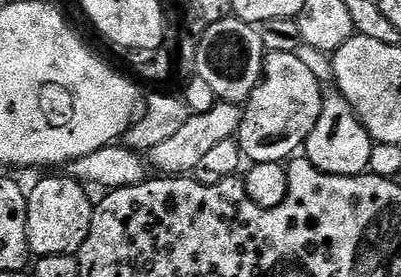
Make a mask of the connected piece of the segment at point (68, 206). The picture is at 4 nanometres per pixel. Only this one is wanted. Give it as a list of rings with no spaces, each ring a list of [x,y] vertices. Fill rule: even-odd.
[[[67,175],[44,177],[33,189],[27,190],[26,235],[29,250],[37,258],[79,254],[82,243],[86,243],[86,235],[90,235],[94,208],[93,198],[88,198],[87,192],[81,182]]]

